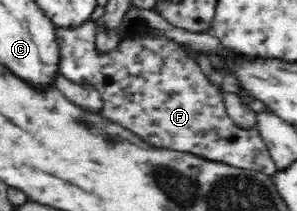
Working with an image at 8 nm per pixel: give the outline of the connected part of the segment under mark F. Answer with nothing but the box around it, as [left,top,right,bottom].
[56,19,275,175]

